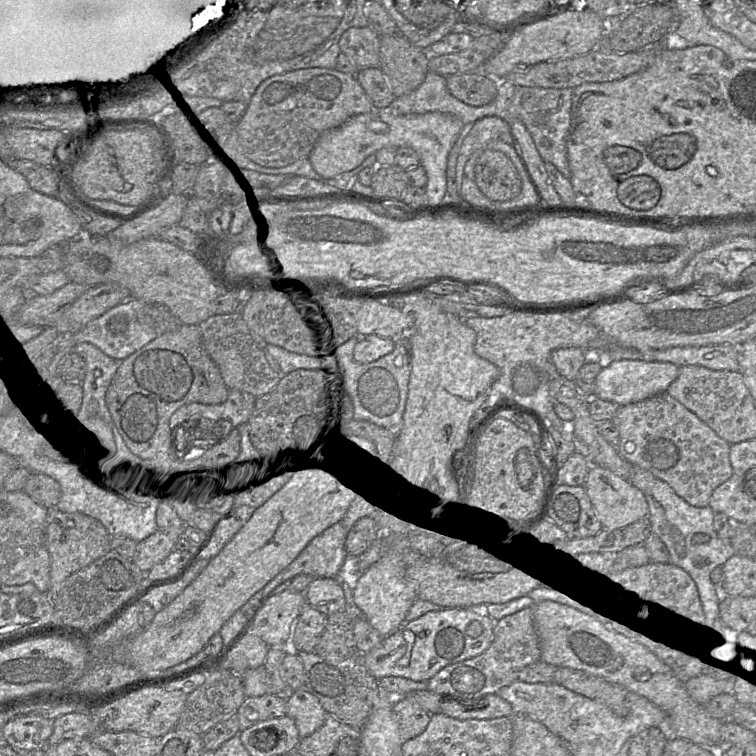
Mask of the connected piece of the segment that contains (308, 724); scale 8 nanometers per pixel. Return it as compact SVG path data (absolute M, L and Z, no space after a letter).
M304 689L287 693L286 716L292 718L300 739L306 738L325 722L326 711L319 700Z

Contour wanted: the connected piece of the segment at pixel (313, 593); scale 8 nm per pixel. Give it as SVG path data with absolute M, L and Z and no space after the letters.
M315 578L304 592L307 603L328 616L343 611L345 595L333 578Z

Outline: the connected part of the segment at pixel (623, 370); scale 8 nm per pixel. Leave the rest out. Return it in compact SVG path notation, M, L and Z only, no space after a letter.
M621 360L601 370L595 380L594 397L625 406L665 393L678 377L679 367L669 362Z

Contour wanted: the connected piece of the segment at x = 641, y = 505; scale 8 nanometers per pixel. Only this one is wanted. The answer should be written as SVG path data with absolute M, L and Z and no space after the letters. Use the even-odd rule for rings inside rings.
M591 466L584 488L603 529L623 530L633 523L648 518L649 507L644 494L628 480L606 468Z

